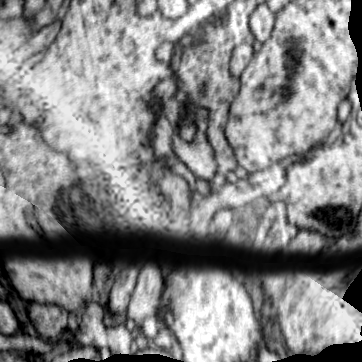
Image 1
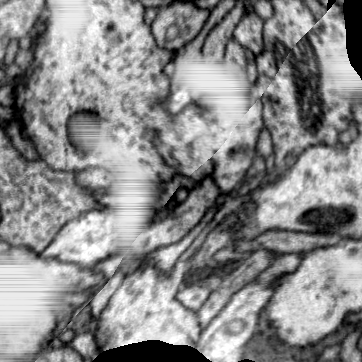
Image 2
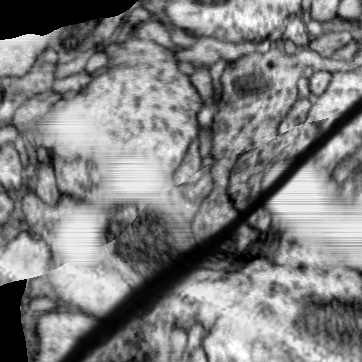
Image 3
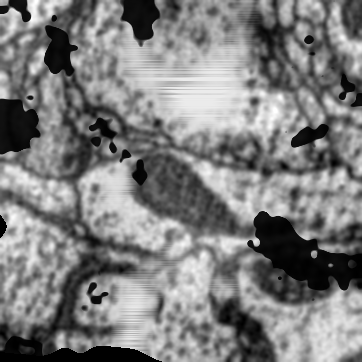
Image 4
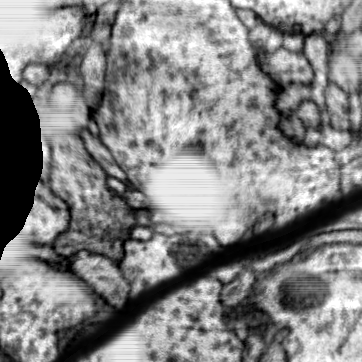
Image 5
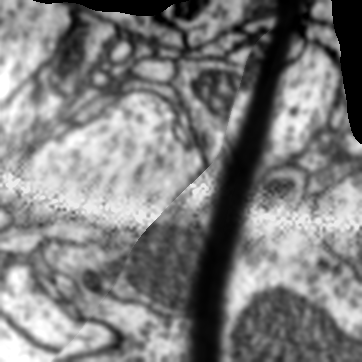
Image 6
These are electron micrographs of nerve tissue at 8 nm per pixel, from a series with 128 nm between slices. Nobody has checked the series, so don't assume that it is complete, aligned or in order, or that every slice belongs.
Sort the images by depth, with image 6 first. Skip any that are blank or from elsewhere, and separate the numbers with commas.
6, 3, 1, 2, 5, 4

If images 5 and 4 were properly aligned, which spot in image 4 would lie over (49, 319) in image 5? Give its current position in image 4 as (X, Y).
(27, 262)

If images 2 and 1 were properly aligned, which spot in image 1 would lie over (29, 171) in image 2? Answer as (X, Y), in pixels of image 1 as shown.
(45, 158)

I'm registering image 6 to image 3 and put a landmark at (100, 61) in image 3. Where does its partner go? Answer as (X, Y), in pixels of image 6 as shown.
(98, 82)

